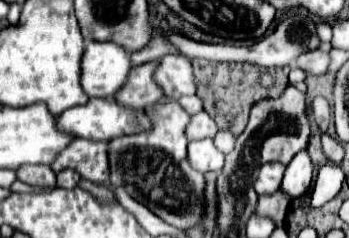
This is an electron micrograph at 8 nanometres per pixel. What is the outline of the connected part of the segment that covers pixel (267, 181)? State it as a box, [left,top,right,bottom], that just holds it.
[254,162,284,194]

